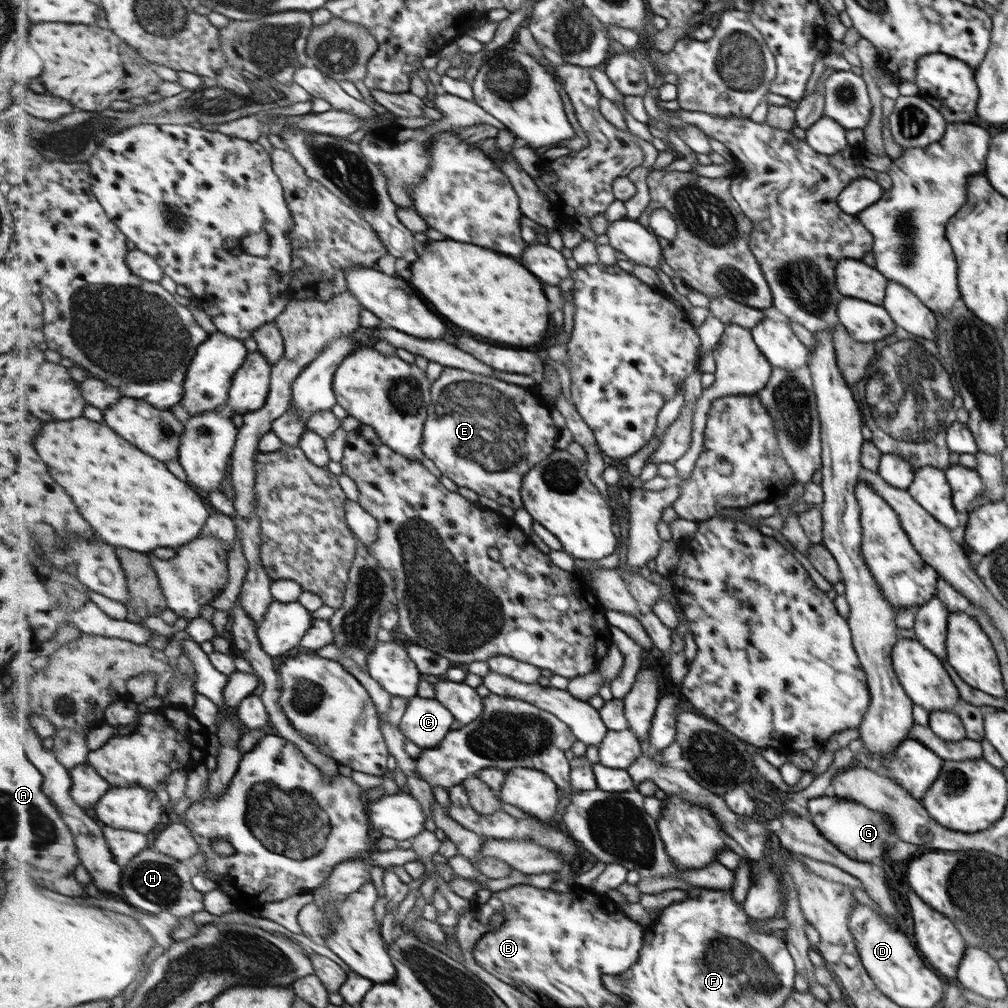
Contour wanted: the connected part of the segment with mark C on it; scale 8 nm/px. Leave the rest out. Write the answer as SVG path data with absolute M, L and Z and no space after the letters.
M413 697L399 729L424 749L436 749L452 731L456 717L439 700Z

